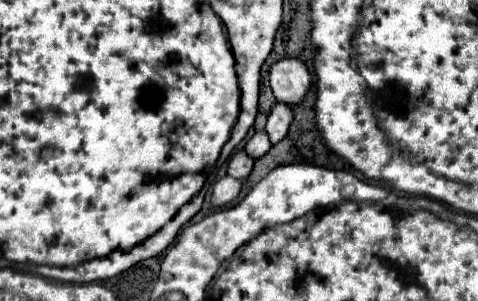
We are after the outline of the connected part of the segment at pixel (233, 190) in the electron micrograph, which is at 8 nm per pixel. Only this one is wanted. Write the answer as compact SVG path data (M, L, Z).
M224 176L222 180L218 180L214 184L214 190L212 190L212 206L216 208L222 208L226 204L230 204L240 192L240 180L232 178L232 176Z

